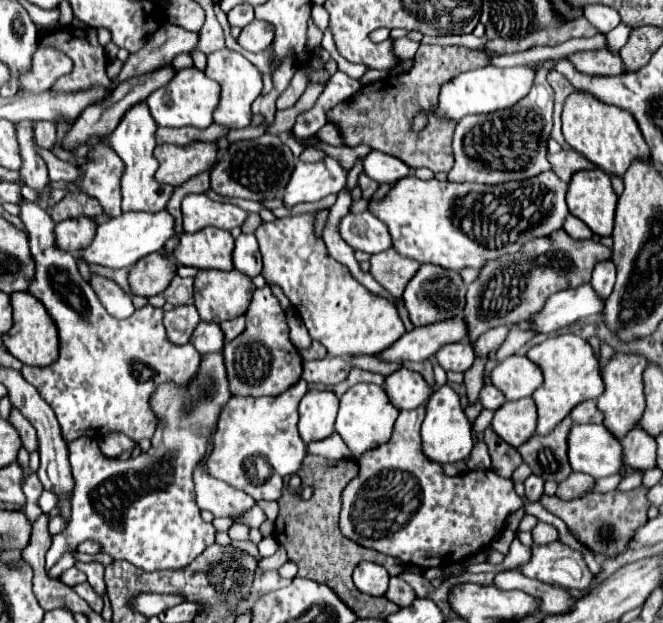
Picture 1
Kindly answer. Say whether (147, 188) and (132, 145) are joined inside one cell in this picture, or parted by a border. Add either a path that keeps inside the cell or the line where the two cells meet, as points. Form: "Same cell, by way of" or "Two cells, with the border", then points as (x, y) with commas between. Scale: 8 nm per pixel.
Same cell, by way of (144, 174)

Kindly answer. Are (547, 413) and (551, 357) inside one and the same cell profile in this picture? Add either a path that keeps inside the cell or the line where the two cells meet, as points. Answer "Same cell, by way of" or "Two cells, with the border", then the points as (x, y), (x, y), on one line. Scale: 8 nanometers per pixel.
Same cell, by way of (554, 405)

